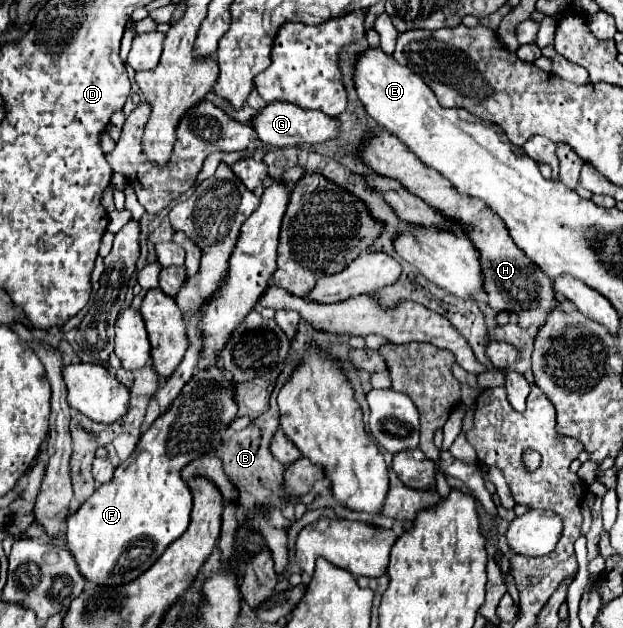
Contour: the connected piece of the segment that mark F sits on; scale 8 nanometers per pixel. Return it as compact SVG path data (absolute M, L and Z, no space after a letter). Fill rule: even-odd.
M209 367L207 371L197 371L197 375L183 387L181 395L173 401L173 407L163 413L139 439L135 453L115 469L111 483L103 483L81 507L67 519L67 549L73 553L75 563L87 583L97 587L121 587L145 573L163 551L185 533L189 527L191 513L191 491L181 479L181 469L199 455L215 453L217 443L221 443L221 433L229 429L229 423L237 415L237 405L233 403L233 383L227 379L223 369Z

